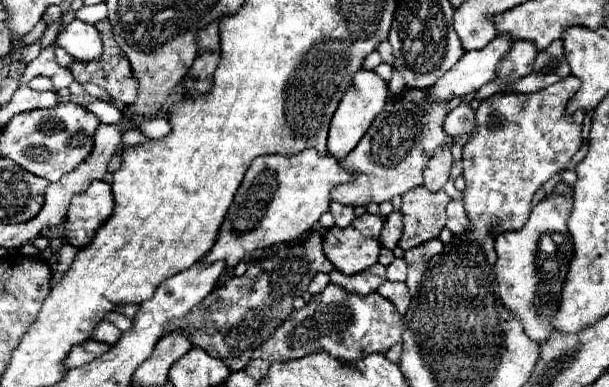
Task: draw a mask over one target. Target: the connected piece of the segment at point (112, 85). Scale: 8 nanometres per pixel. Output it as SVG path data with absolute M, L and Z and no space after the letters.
M109 20L95 24L95 28L99 30L99 34L103 38L103 56L99 60L85 62L85 64L73 62L71 64L73 78L79 84L93 82L93 84L101 86L113 96L113 100L129 106L131 102L135 102L135 98L139 94L139 84L135 82L133 70L129 66L123 50L119 48L119 44L115 42L115 38L111 34Z

